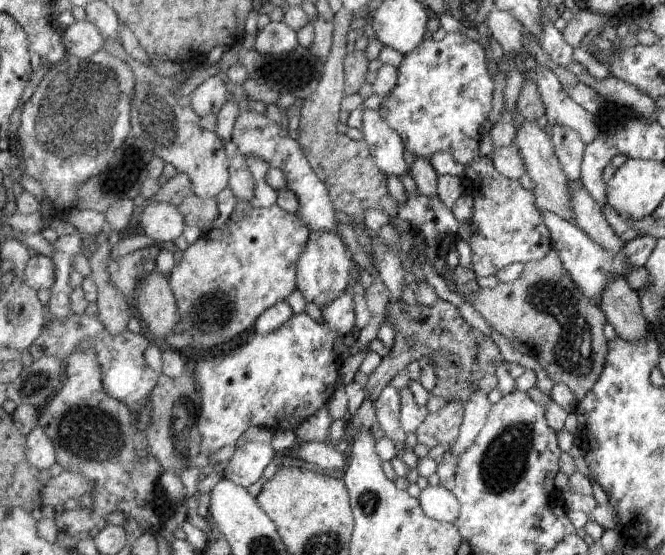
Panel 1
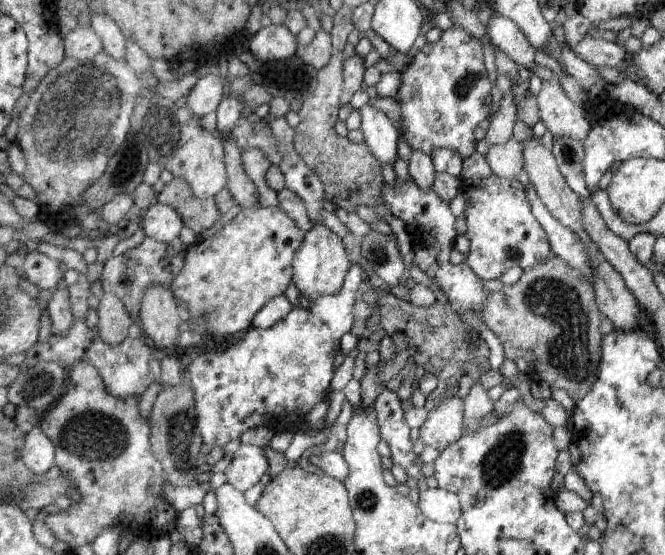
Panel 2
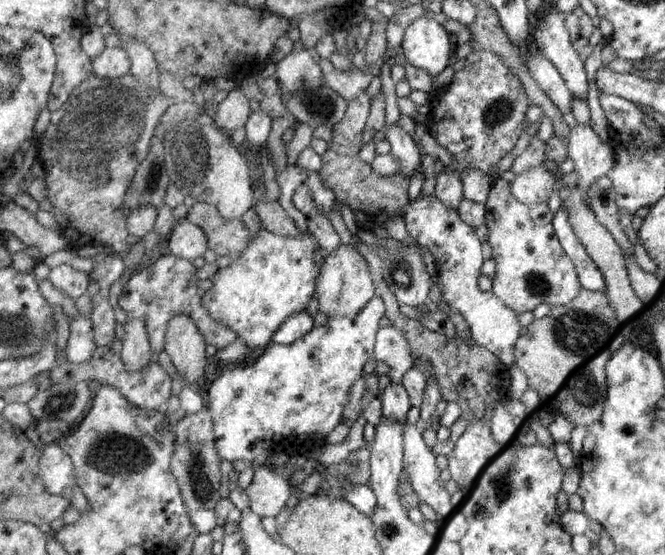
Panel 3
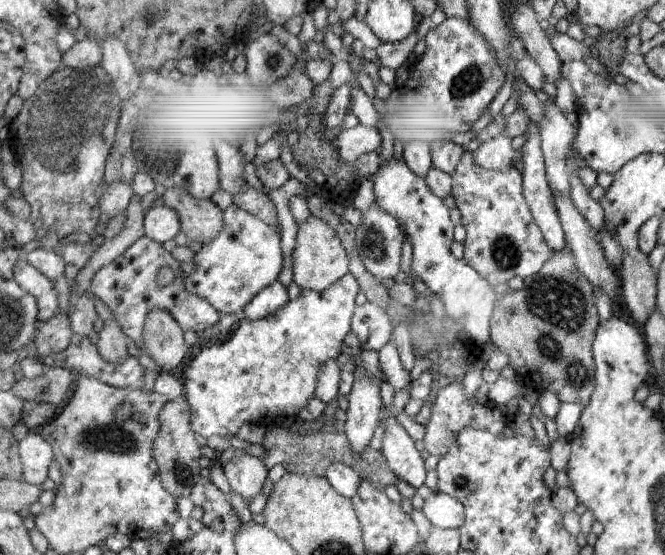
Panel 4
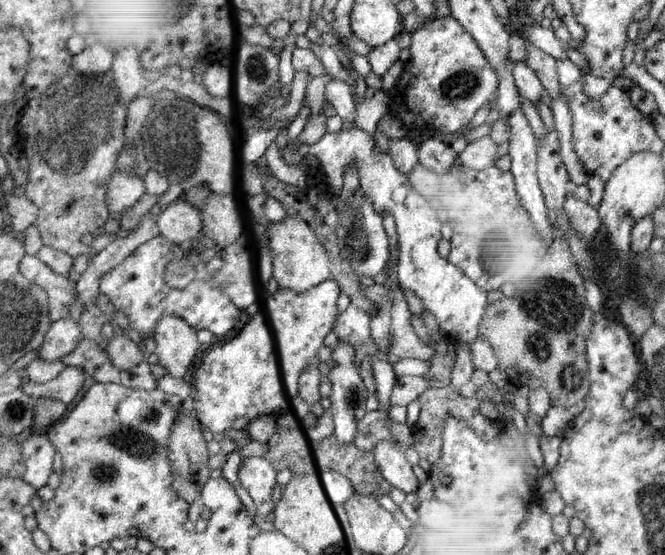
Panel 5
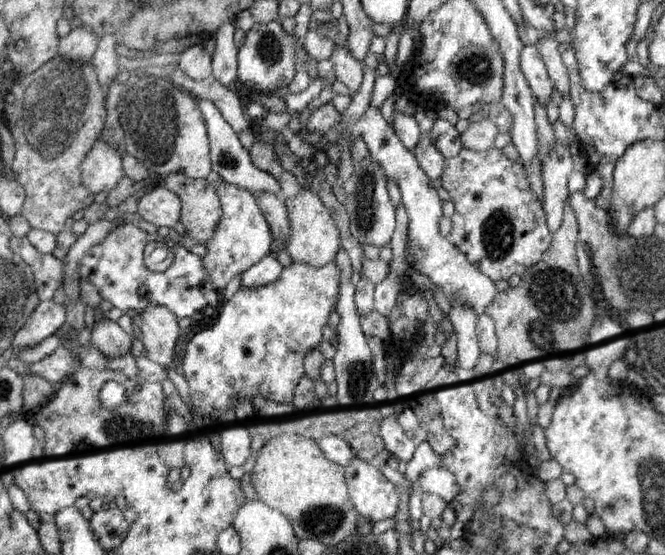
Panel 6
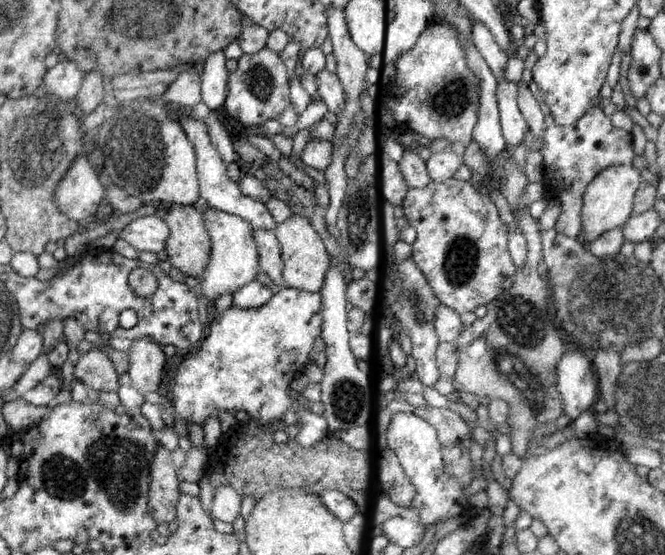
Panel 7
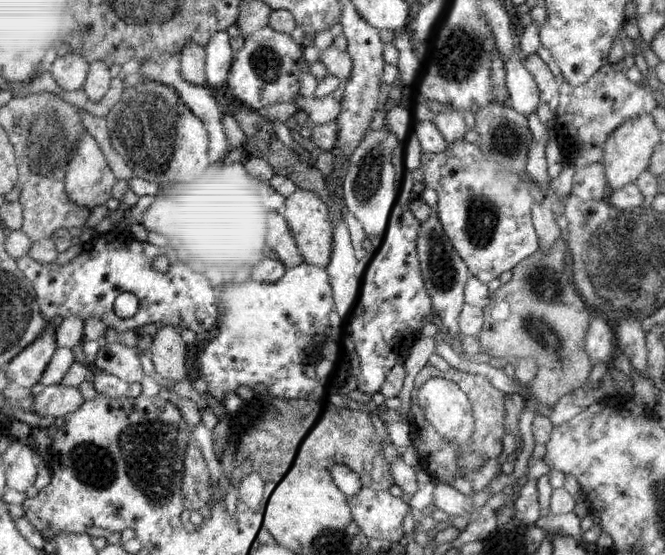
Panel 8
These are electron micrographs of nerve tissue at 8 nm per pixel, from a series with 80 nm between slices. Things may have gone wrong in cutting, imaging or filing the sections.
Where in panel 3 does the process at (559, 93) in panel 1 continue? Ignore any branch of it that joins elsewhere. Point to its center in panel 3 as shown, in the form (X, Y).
(593, 157)

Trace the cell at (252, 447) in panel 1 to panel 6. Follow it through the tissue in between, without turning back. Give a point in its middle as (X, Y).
(236, 447)

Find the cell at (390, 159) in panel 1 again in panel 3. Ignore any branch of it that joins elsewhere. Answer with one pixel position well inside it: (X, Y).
(407, 150)

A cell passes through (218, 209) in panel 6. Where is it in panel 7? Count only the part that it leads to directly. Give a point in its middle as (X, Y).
(189, 249)

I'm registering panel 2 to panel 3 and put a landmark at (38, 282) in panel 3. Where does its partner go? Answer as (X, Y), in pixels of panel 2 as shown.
(15, 268)

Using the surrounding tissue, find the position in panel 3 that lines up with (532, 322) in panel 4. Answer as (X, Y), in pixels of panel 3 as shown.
(560, 355)

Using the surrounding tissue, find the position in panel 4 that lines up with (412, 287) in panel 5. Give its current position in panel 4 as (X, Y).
(425, 284)

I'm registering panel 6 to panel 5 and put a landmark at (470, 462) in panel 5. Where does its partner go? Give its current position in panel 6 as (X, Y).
(468, 426)

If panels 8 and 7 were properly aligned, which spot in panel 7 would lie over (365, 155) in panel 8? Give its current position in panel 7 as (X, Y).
(354, 181)

